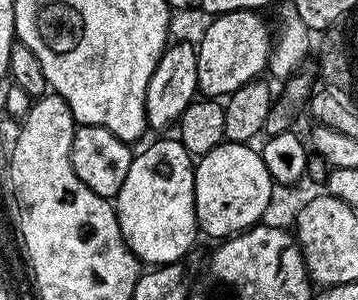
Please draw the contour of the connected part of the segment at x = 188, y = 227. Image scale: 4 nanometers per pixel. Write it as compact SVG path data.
M176 138L157 140L149 144L140 153L134 155L131 166L127 170L127 178L123 178L123 186L119 186L115 197L115 211L119 230L123 234L125 244L137 255L137 259L145 266L160 266L184 261L184 256L193 248L199 237L197 215L195 214L195 194L193 193L194 157Z

